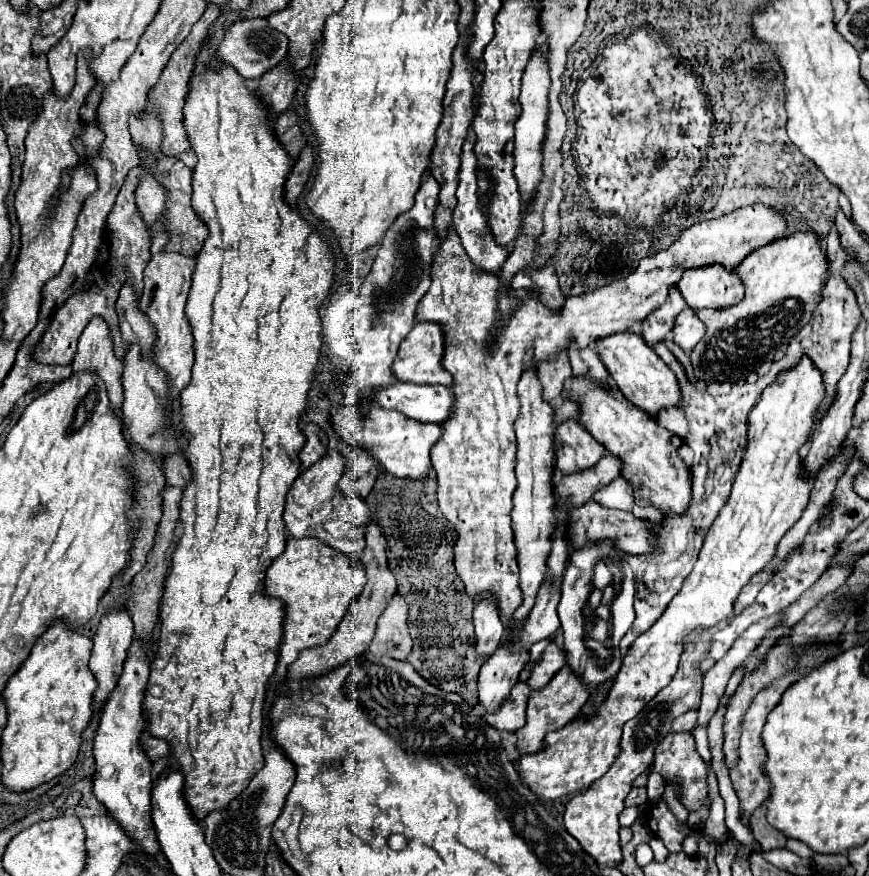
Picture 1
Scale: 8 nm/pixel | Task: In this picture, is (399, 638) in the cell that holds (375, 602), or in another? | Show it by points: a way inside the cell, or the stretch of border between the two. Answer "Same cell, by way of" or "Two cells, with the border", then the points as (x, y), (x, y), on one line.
Two cells, with the border (367, 652), (375, 635), (376, 623), (382, 611), (386, 608), (386, 603), (390, 601), (395, 590), (397, 590)

